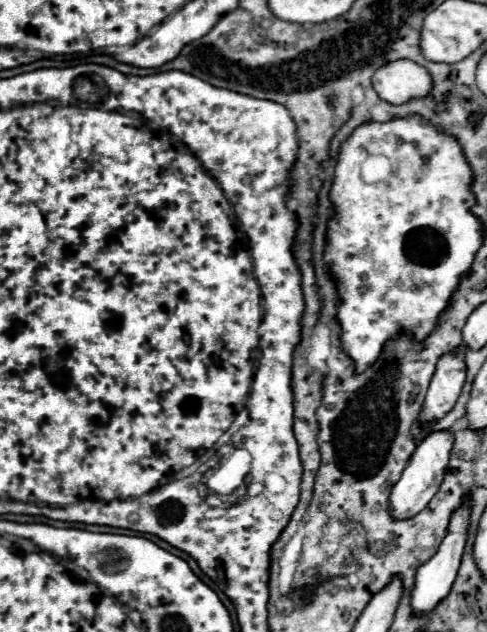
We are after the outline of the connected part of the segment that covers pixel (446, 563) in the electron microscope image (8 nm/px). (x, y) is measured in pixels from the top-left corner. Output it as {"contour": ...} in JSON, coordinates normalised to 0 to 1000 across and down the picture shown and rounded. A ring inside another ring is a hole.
{"contour":[[[967,785],[951,788],[951,797],[930,810],[926,823],[922,823],[922,835],[918,845],[897,870],[897,877],[873,889],[860,902],[856,902],[856,915],[852,915],[852,934],[844,940],[844,959],[852,972],[877,972],[885,968],[926,934],[926,924],[934,918],[938,899],[947,892],[947,880],[951,880],[951,867],[959,858],[959,835],[963,835],[963,816],[967,816]]]}

